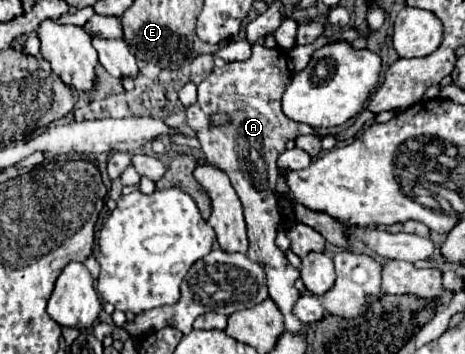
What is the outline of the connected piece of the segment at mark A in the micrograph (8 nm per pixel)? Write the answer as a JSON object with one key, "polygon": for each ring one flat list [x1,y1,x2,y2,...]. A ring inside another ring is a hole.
{"polygon":[[259,44,253,46,253,54,245,62,229,62,223,68,213,68,213,72,197,84,197,102,189,106,187,124,195,132,205,158,227,172,245,212,249,250,247,256,251,262,257,262,265,268,267,288,273,302,285,316,285,328,289,332,301,330,303,324,291,314,291,306,299,292,295,288,295,280,299,278,299,270,285,262,283,252,275,246,275,238,279,234,279,210,275,200,275,182,279,178,275,158,285,150,287,140,295,140,301,134,313,134,321,140,325,134,319,130,289,120,281,110,281,96,291,82,291,72,287,68,287,58,281,48,263,48],[227,114,229,122,221,126,211,126,211,116]]}

